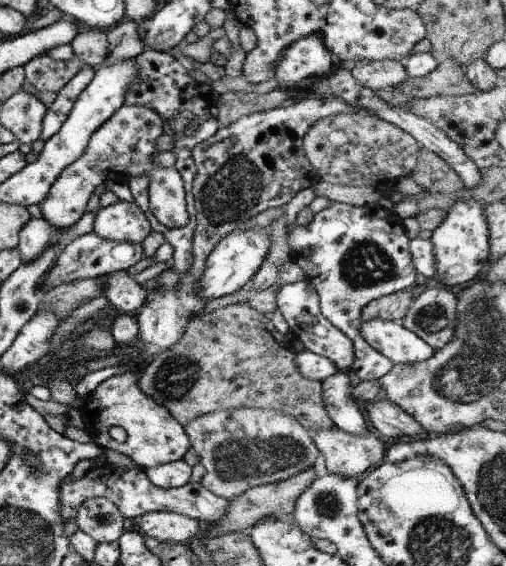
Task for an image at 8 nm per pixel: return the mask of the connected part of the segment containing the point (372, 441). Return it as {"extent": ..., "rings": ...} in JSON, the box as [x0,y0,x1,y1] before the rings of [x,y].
{"extent":[311,427,386,479],"rings":[[[328,427],[311,433],[312,441],[317,449],[323,453],[325,468],[328,474],[340,475],[344,479],[358,477],[364,471],[370,471],[382,461],[382,455],[386,453],[386,446],[377,433],[369,432],[366,435],[348,435],[338,427]]]}

